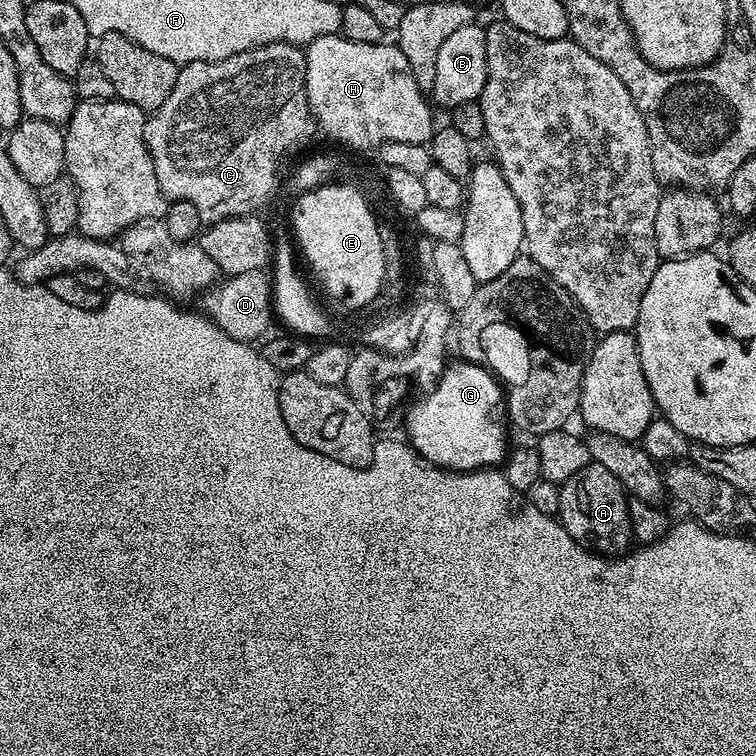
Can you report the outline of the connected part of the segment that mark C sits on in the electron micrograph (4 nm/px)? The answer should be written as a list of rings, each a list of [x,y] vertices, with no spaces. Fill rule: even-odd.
[[[274,42],[273,44],[259,44],[257,48],[248,48],[245,52],[239,52],[234,54],[230,58],[222,58],[221,60],[199,60],[198,62],[190,62],[189,64],[183,65],[180,68],[178,78],[174,82],[174,90],[170,90],[170,98],[166,98],[166,102],[162,102],[162,106],[158,106],[156,112],[151,113],[144,121],[144,141],[146,146],[150,150],[152,155],[152,161],[154,162],[154,174],[158,174],[158,186],[164,191],[165,197],[169,201],[174,200],[185,200],[186,202],[194,202],[194,206],[198,206],[198,214],[200,215],[201,221],[205,225],[216,224],[219,220],[225,220],[226,218],[234,218],[235,216],[250,216],[259,213],[260,207],[267,202],[272,196],[272,191],[276,188],[276,179],[280,176],[280,164],[279,160],[283,156],[292,156],[295,152],[300,152],[308,143],[312,140],[312,135],[317,135],[318,125],[316,119],[312,116],[312,111],[308,105],[308,95],[306,94],[306,58],[304,57],[304,48],[299,43],[291,42]]]

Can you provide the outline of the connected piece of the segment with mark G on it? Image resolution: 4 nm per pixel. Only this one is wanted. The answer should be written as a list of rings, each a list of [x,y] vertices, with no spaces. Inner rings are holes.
[[[459,363],[449,368],[447,365],[425,395],[429,396],[409,410],[406,440],[422,458],[438,468],[453,472],[488,470],[499,465],[506,456],[506,412],[502,407],[502,384],[479,364]]]

